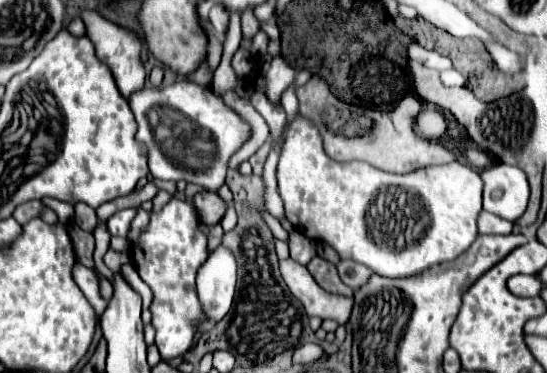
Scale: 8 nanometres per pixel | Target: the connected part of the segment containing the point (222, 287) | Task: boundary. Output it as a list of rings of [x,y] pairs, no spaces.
[[[219,245],[203,263],[197,275],[199,301],[213,321],[225,317],[231,309],[237,281],[237,261],[229,247]]]

